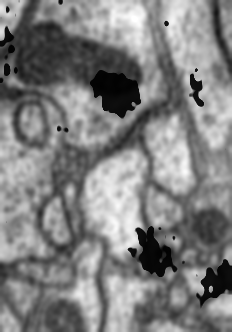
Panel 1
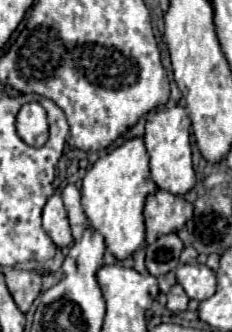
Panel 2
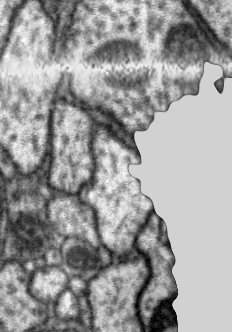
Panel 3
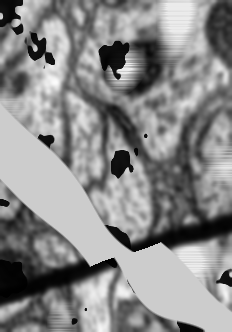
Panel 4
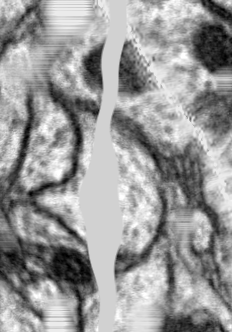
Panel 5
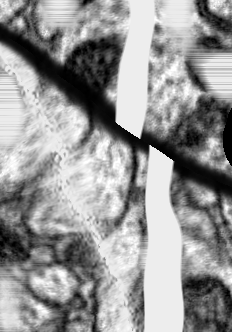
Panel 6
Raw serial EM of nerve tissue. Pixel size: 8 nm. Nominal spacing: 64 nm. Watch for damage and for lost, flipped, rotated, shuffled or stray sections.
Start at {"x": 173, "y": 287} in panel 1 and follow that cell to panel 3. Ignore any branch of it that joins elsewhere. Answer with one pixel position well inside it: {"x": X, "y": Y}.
{"x": 68, "y": 309}

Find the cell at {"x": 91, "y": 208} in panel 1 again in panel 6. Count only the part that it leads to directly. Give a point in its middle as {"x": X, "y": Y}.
{"x": 103, "y": 169}

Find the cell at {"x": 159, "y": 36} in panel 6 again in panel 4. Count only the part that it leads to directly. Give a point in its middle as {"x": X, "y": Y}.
{"x": 159, "y": 55}

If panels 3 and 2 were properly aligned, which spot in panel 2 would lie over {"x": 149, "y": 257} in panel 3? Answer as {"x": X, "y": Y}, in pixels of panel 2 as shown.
{"x": 92, "y": 257}

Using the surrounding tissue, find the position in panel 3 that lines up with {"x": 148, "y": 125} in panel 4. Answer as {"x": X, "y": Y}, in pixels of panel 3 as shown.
{"x": 145, "y": 117}

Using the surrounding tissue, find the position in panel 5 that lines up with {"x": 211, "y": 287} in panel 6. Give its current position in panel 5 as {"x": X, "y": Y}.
{"x": 211, "y": 331}

